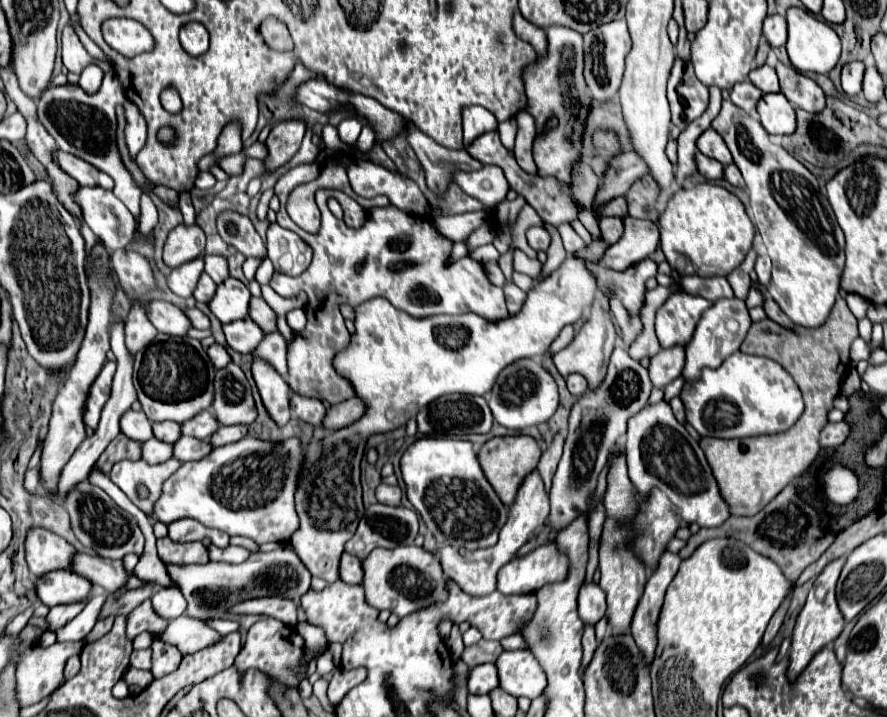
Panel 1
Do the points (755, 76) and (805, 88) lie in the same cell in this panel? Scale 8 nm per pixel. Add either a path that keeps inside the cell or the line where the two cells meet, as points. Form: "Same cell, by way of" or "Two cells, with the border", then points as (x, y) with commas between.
Two cells, with the border (774, 64), (776, 72), (778, 73), (781, 91)

